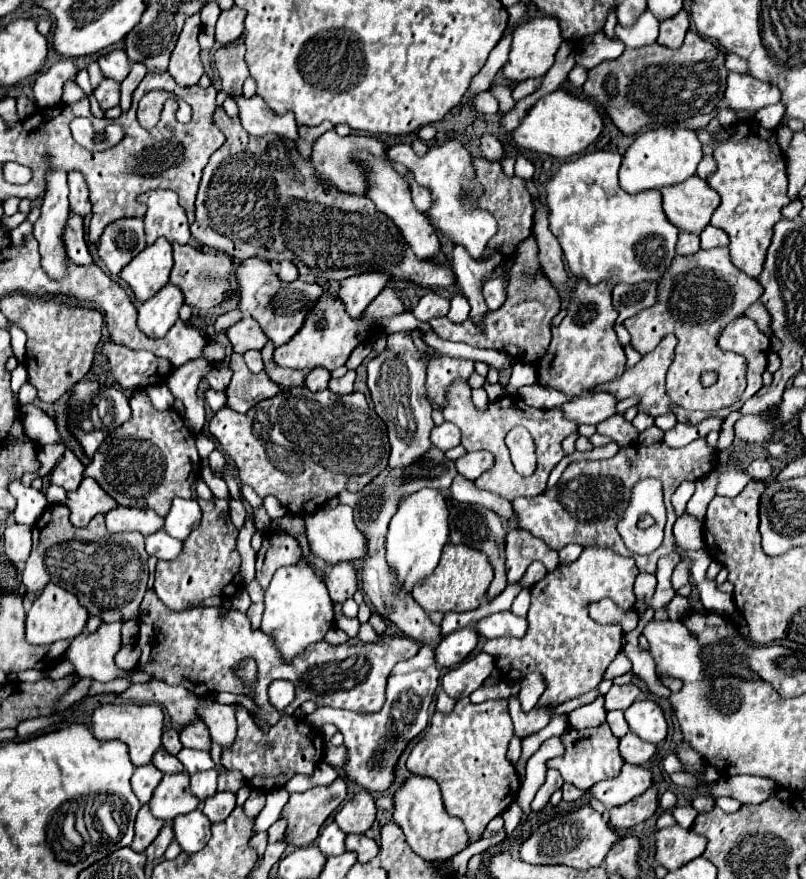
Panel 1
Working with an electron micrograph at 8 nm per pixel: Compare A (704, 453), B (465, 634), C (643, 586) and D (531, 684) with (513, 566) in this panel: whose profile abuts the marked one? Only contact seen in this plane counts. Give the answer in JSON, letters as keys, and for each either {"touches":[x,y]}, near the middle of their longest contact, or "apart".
{"A":{"touches":[536,536]},"B":"apart","C":"apart","D":"apart"}

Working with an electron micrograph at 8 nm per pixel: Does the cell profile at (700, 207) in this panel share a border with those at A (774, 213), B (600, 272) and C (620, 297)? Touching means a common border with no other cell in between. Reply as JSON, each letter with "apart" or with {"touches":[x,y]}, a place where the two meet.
{"A":{"touches":[719,198]},"B":{"touches":[665,214]},"C":"apart"}

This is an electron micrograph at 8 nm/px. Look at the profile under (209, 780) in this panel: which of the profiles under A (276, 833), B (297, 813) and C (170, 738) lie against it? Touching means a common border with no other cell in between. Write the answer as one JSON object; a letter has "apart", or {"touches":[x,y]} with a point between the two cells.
{"A":"apart","B":"apart","C":"apart"}

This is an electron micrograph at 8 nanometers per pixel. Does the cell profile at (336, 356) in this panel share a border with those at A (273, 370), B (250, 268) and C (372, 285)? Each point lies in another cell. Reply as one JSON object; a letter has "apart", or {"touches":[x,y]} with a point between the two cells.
{"A":{"touches":[285,367]},"B":{"touches":[304,320]},"C":{"touches":[363,310]}}

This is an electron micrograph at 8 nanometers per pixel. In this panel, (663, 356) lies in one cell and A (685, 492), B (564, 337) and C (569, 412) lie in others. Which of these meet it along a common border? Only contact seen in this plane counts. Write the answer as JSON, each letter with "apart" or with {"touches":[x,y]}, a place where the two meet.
{"A":"apart","B":{"touches":[610,381]},"C":{"touches":[607,392]}}

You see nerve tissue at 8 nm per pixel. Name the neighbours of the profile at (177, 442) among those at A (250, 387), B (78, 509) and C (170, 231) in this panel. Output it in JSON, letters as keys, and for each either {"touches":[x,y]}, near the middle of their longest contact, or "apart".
{"A":"apart","B":{"touches":[103,488]},"C":"apart"}

